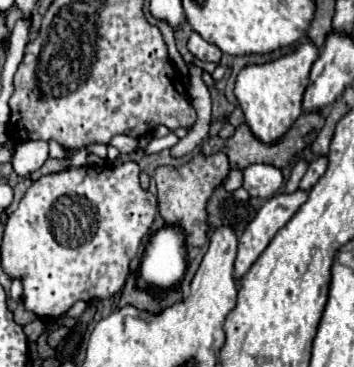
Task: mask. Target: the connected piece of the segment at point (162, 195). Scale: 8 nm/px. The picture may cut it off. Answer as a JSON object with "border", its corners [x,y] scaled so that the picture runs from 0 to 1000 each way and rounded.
{"border":[[[633,417],[610,422],[554,422],[542,439],[531,439],[508,460],[486,455],[446,455],[435,471],[441,504],[446,504],[446,569],[452,586],[475,613],[497,613],[520,629],[525,662],[542,673],[571,673],[588,657],[588,624],[593,624],[593,597],[588,597],[588,542],[599,537],[605,515],[627,504],[627,493],[644,482],[650,455],[644,455],[644,428]]]}

